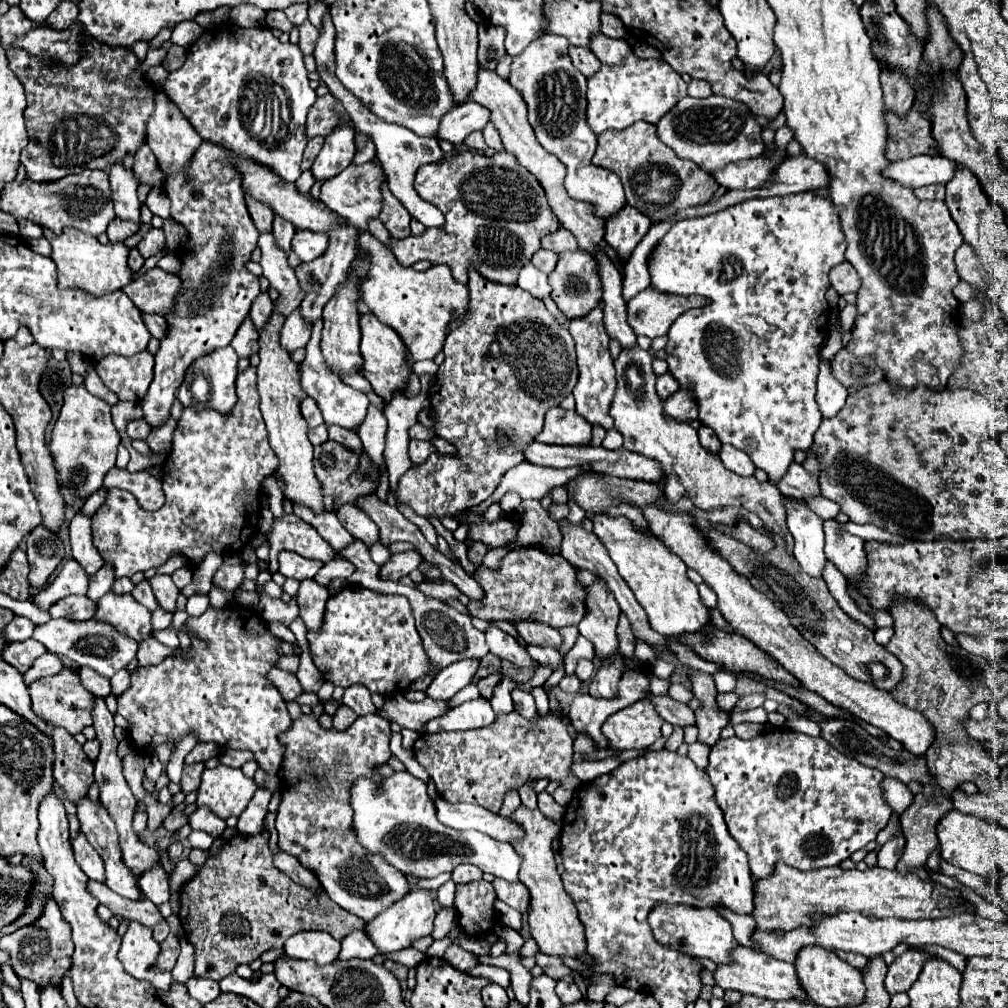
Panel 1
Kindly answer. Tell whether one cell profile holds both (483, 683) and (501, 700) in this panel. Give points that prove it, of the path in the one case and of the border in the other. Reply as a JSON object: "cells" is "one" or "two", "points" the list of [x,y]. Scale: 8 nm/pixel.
{"cells":"two","points":[[489,699],[493,696],[493,689],[501,680],[502,677]]}

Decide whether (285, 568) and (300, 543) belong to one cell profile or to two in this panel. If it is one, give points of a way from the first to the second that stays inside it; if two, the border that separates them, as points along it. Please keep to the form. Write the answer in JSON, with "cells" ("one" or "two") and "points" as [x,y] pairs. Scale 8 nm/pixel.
{"cells":"two","points":[[279,571],[279,555],[283,551],[292,551],[304,558],[319,560],[325,565]]}

